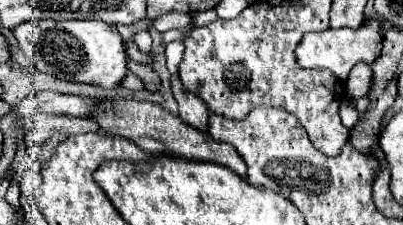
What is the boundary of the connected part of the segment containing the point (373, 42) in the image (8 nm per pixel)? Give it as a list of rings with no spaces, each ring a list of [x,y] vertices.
[[[372,17],[372,19],[366,19],[358,29],[328,29],[328,31],[320,31],[320,33],[306,33],[296,49],[298,63],[306,69],[310,69],[310,67],[330,69],[338,79],[344,81],[356,63],[364,61],[370,65],[370,63],[374,63],[374,59],[380,57],[380,51],[382,51],[380,29],[382,29],[380,21],[376,17]]]

